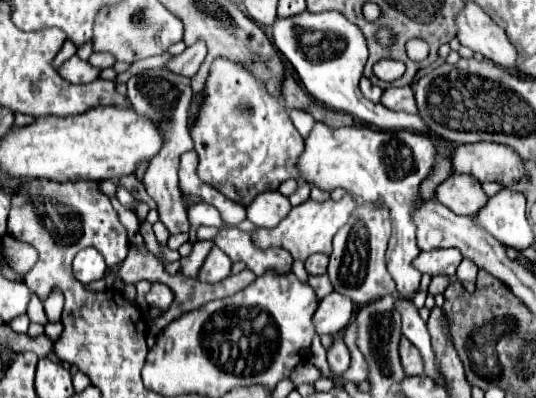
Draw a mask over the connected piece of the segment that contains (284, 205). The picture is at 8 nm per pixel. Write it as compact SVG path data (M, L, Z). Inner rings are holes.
M264 192L254 198L254 202L248 206L248 220L258 228L270 228L276 226L288 212L290 202L286 196L276 192Z

